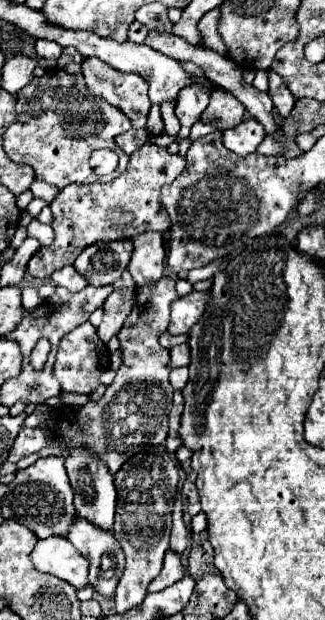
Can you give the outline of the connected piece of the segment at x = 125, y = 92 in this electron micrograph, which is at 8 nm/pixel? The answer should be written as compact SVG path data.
M84 58L82 60L82 74L86 80L88 90L98 96L104 98L108 104L120 108L132 122L134 128L144 128L146 120L148 120L148 112L150 112L150 100L148 100L148 84L142 76L138 74L124 74L120 70L114 70L112 66L108 66L106 62L98 60L98 58Z

